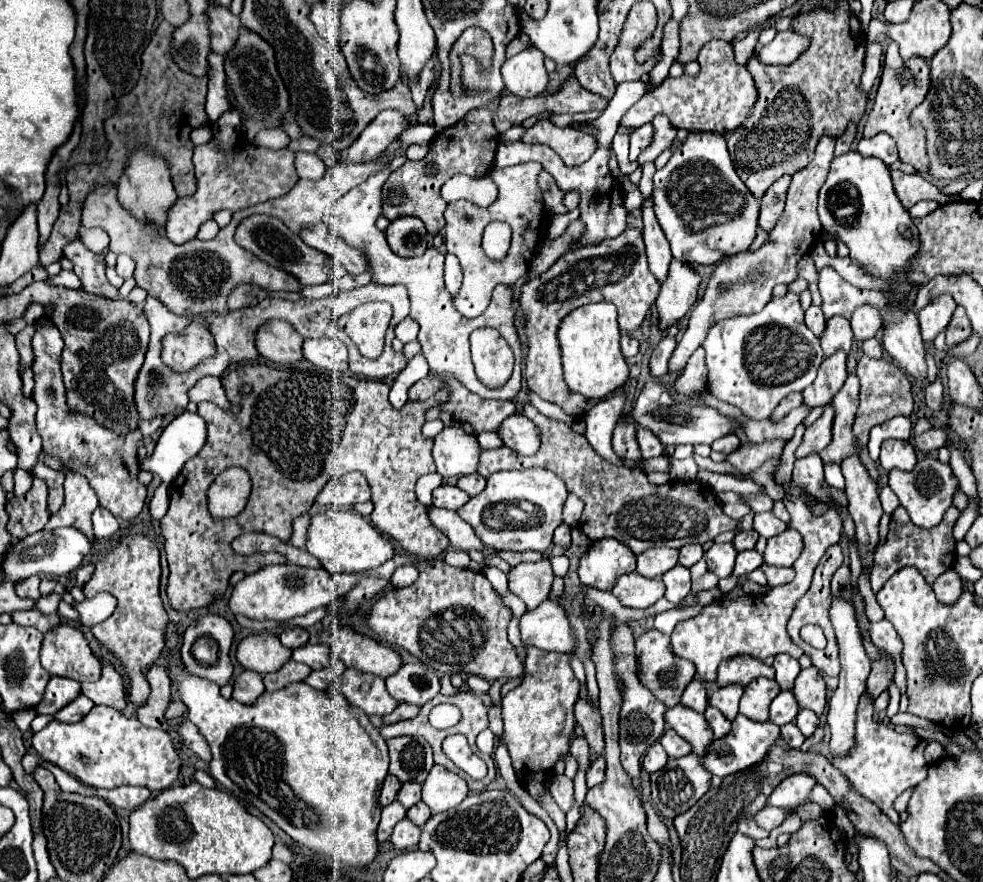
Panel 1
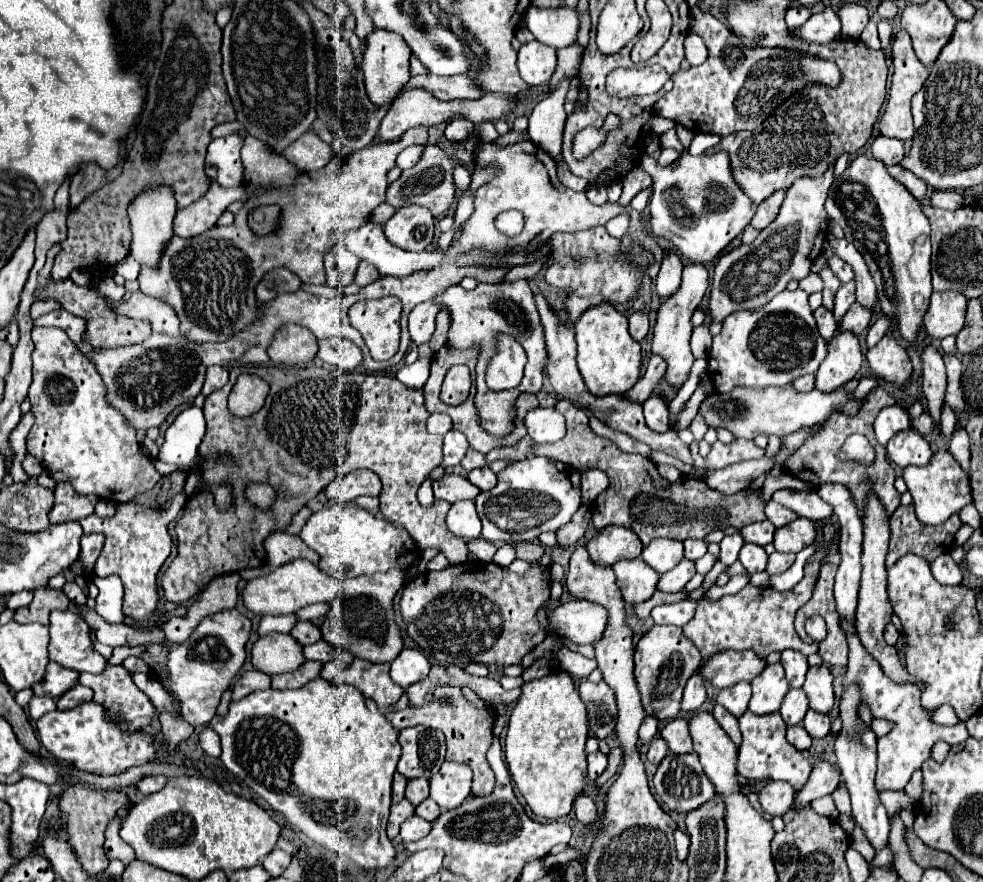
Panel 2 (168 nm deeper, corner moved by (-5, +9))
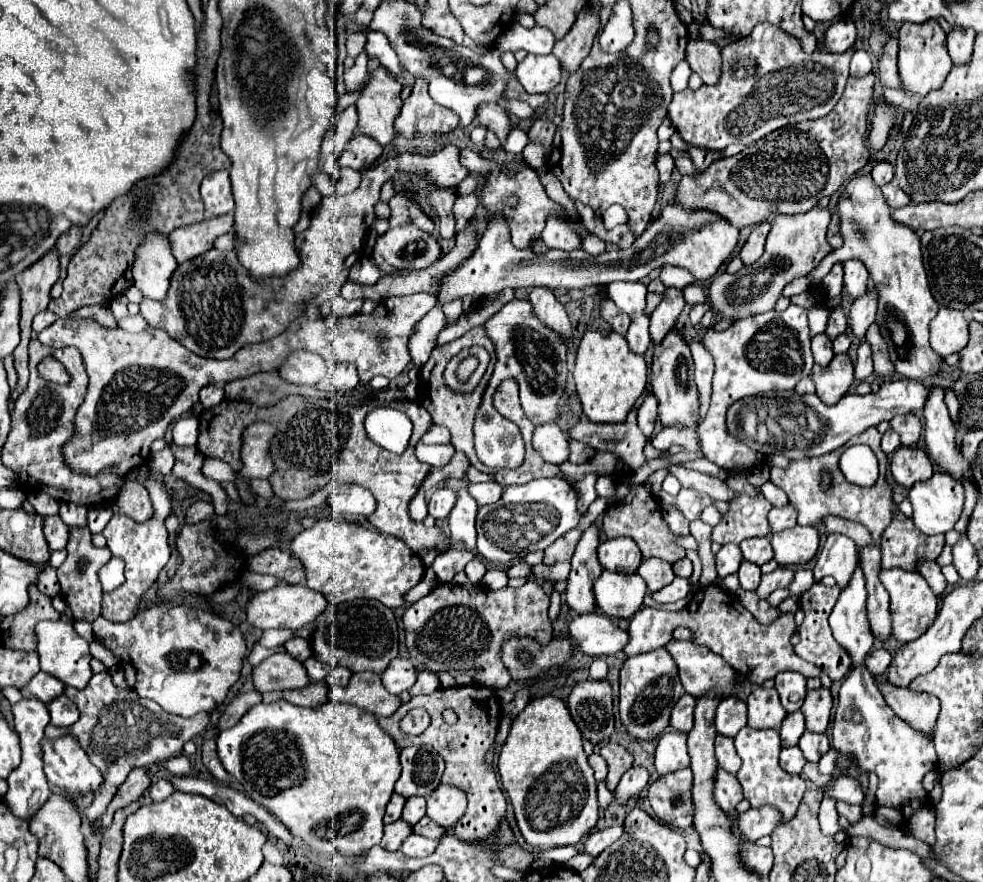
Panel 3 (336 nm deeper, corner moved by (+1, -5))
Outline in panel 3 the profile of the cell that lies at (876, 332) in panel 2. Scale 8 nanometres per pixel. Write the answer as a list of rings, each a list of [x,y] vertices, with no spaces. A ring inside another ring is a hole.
[[[863,340],[857,350],[857,362],[855,362],[855,378],[861,382],[873,374],[873,360],[871,360],[871,346]]]

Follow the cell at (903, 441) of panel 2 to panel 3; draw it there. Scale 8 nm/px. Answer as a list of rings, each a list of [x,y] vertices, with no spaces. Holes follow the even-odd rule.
[[[899,446],[891,456],[891,474],[897,484],[911,488],[919,480],[929,480],[933,474],[933,466],[929,456],[919,448]]]

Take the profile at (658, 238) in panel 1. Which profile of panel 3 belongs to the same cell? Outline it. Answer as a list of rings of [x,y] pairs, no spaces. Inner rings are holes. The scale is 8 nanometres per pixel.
[[[667,288],[663,292],[661,302],[657,304],[657,308],[649,316],[651,318],[649,332],[651,332],[651,338],[653,338],[655,344],[659,344],[663,340],[663,336],[675,326],[683,306],[685,306],[685,300],[683,300],[683,292],[681,290]]]

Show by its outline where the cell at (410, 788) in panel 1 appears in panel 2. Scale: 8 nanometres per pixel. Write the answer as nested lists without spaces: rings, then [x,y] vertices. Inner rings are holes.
[[[423,778],[409,780],[407,790],[405,790],[405,798],[415,806],[419,806],[423,800],[427,800],[429,798],[429,780],[427,778],[425,780]]]

